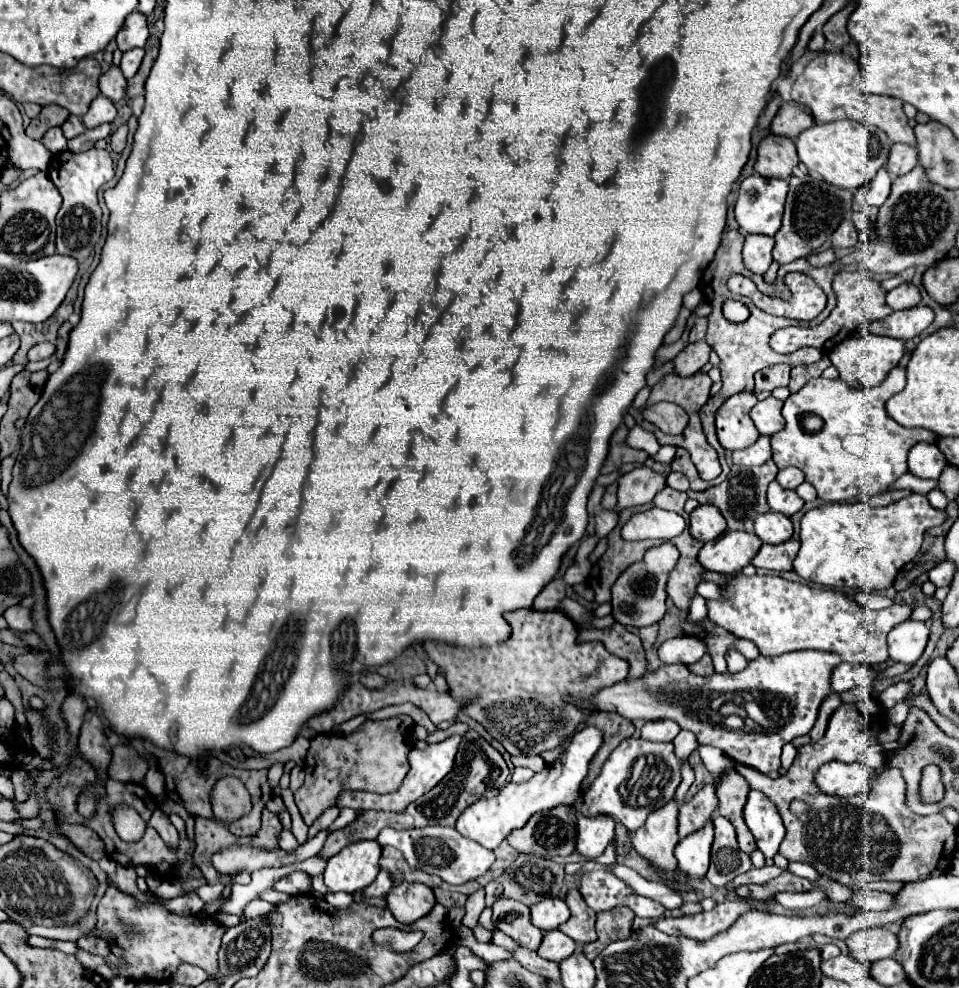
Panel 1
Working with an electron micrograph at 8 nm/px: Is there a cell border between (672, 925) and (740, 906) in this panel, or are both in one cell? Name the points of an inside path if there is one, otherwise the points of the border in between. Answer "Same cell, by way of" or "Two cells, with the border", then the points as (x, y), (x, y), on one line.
Same cell, by way of (673, 924), (695, 929), (719, 926)

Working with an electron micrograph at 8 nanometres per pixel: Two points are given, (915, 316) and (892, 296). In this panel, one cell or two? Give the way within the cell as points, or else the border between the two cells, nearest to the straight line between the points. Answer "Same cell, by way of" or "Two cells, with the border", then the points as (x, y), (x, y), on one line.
Two cells, with the border (893, 311), (899, 311), (900, 309), (909, 309), (910, 307), (916, 307), (917, 304), (921, 304)

